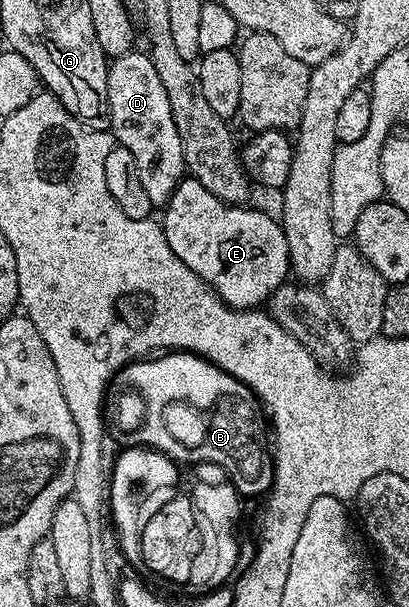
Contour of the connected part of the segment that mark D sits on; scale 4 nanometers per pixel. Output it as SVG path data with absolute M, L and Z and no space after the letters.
M133 49L125 55L117 55L108 65L108 122L115 142L119 146L130 149L134 161L138 164L138 177L142 186L150 196L154 205L171 204L172 194L178 185L186 178L184 165L184 146L178 133L178 125L174 125L172 103L166 98L166 89L158 72L154 70L154 61L140 49Z

